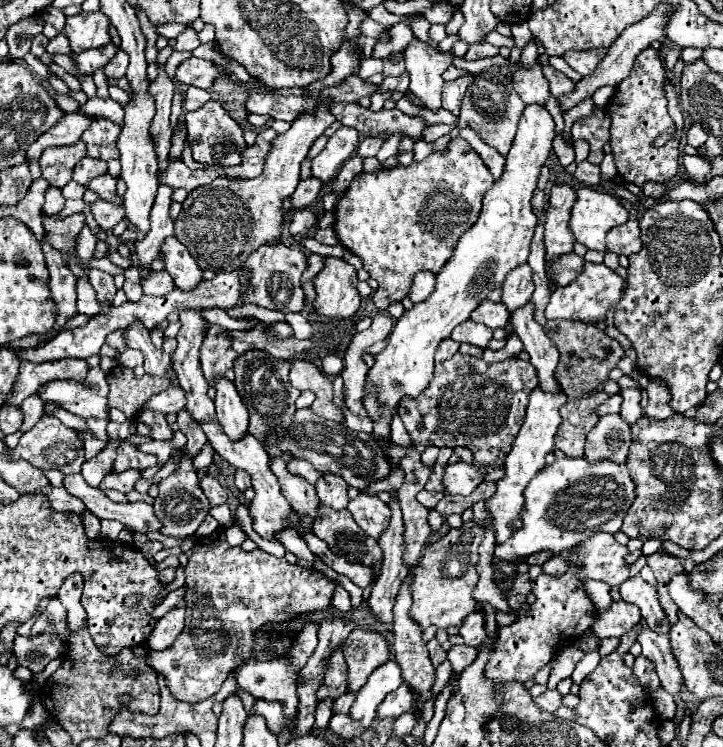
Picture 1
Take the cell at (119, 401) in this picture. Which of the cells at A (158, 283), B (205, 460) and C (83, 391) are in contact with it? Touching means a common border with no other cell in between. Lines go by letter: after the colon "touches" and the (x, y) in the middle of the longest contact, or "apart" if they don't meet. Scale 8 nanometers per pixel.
A: apart
B: apart
C: touches (108, 391)

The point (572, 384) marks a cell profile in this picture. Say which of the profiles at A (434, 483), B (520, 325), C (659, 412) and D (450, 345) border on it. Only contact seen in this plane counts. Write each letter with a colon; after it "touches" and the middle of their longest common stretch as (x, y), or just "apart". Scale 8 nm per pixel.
A: apart
B: touches (558, 357)
C: apart
D: apart

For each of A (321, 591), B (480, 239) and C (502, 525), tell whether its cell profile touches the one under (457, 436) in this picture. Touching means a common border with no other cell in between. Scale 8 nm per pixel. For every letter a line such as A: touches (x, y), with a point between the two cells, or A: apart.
A: apart
B: touches (421, 391)
C: touches (520, 426)

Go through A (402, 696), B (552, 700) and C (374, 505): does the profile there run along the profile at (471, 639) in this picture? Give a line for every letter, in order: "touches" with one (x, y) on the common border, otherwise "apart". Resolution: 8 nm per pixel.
A: apart
B: apart
C: apart

